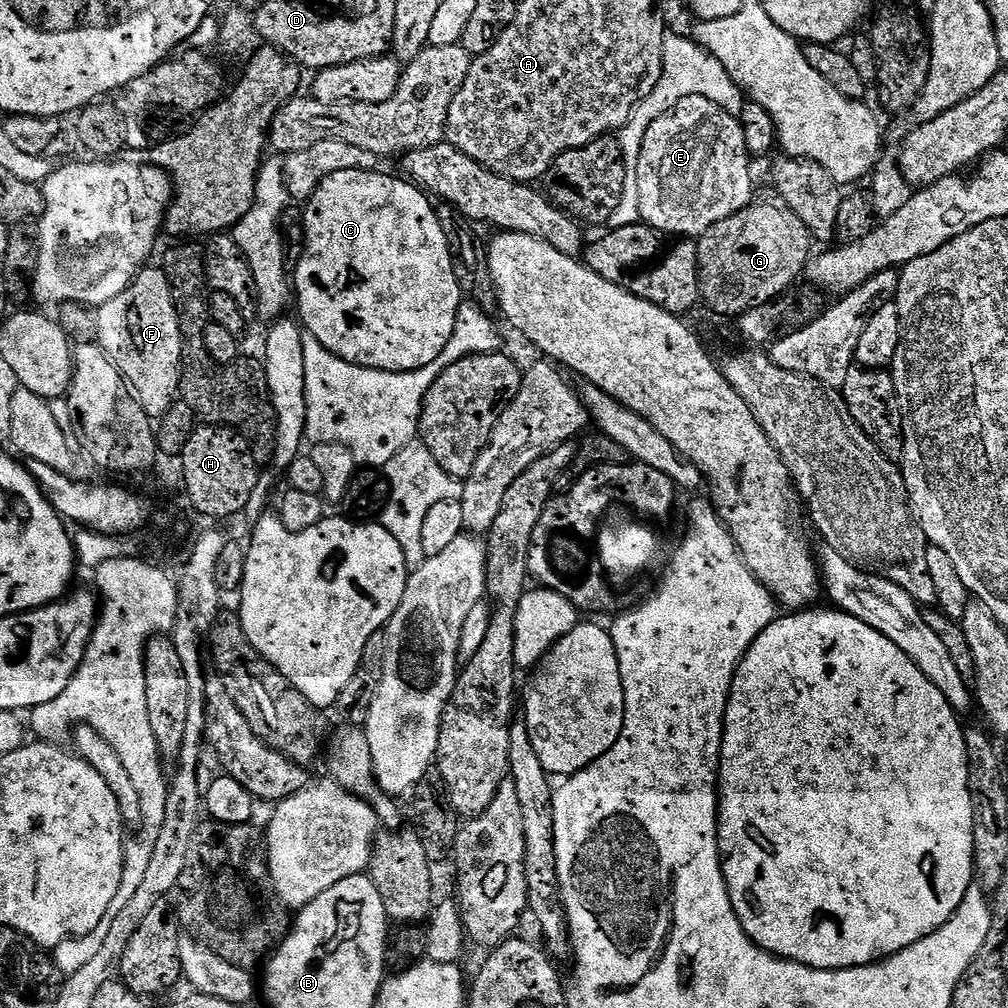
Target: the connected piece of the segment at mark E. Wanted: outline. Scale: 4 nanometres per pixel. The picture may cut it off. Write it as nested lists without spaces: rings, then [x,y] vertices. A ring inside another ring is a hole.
[[[686,96],[678,101],[662,118],[650,122],[638,154],[638,182],[634,186],[636,204],[640,207],[639,219],[670,236],[698,238],[710,226],[738,214],[752,201],[752,164],[742,134],[739,119],[731,116],[710,98]]]

